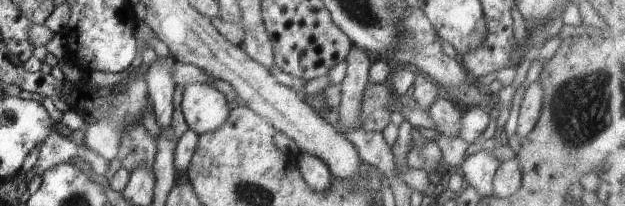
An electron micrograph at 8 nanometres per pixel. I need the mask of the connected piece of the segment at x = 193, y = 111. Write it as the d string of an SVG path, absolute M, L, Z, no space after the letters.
M188 83L184 86L181 109L190 130L198 135L220 129L231 106L222 92L211 85Z

